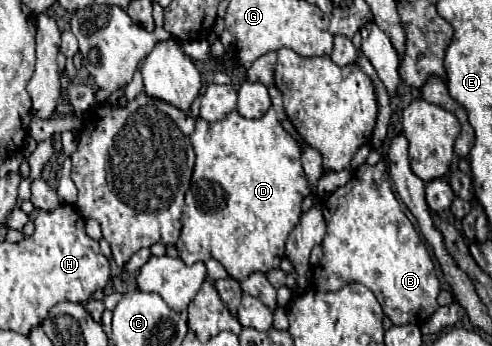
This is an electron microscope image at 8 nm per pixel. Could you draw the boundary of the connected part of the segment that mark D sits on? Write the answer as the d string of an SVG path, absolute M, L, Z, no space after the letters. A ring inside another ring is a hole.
M270 86L268 92L271 106L262 118L246 120L234 110L224 120L214 124L202 118L196 120L196 130L190 136L196 152L196 166L190 190L186 192L182 234L176 242L178 256L188 266L214 258L226 268L226 272L234 280L242 280L258 270L270 272L274 268L280 268L286 238L290 230L298 224L298 218L302 214L302 200L310 194L310 188L300 164L300 148L296 140L284 132L280 122L280 118L286 116L282 106L282 94L276 86Z

